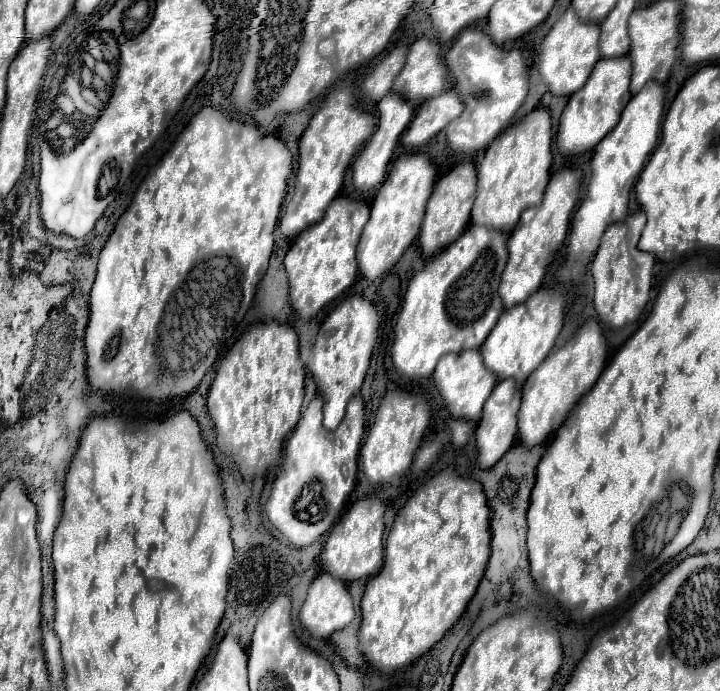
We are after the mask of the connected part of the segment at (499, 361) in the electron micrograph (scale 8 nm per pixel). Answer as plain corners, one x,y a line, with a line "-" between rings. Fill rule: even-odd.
538,290
530,302
522,306
514,306
514,310
504,310
498,324
492,328
490,336
482,344
482,360
488,370
492,370
498,378
514,378
516,386
522,386
526,378
542,364
542,360
550,354
562,324
564,324
564,294
558,290

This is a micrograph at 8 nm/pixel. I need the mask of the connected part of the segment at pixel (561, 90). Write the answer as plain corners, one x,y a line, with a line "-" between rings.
570,6
542,40
540,74
542,74
544,82
548,84
548,88
554,96
570,96
586,84
586,80
588,80
588,76
590,76
590,72
592,72
592,68
598,60
600,60
600,54
598,54
598,24
582,22
574,14
574,8

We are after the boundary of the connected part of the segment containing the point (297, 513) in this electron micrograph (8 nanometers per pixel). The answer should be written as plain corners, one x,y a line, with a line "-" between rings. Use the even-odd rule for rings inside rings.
316,396
308,408
302,412
302,418
292,432
292,436
286,442
284,448
284,460
282,460
282,472
276,476
272,494
264,506
270,522
284,534
284,538
290,542
294,548
310,546
314,544
320,536
324,536
334,520
340,516
350,492
354,490
356,484
356,470
358,470
358,452
360,452
360,442
364,434
364,404
362,398
354,398
346,410
346,418
340,422
336,430
326,430
322,424
322,398

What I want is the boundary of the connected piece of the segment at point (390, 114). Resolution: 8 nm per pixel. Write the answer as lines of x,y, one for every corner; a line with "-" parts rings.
388,94
386,98
382,98
382,102
378,102
378,122
376,122
376,130
372,132
372,136
368,138
364,150
358,154
358,158
352,164
352,184
356,190
360,192
368,192
378,188
384,180
386,180
386,172
388,172
388,164
392,160
394,148
400,142
404,130
410,124
410,118
414,116
414,104
406,102
404,98
398,98
398,94

